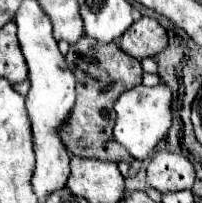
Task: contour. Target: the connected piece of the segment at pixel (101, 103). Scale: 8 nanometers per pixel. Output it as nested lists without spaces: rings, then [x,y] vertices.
[[[82,36],[76,44],[70,46],[66,54],[66,62],[76,76],[76,106],[72,110],[70,120],[60,128],[62,142],[66,144],[70,154],[96,158],[104,162],[132,162],[130,152],[114,140],[114,102],[126,90],[138,86],[142,82],[142,66],[140,60],[130,58],[120,50],[118,44],[102,44],[94,38]]]

